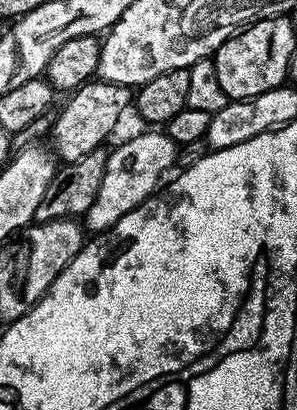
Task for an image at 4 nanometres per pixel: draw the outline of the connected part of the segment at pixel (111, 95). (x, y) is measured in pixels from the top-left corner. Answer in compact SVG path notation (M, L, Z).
M93 80L84 86L71 91L68 103L60 110L60 115L55 116L51 123L50 141L51 149L61 163L82 160L89 152L101 149L104 141L116 130L124 109L131 107L134 102L134 94L129 87L110 84Z

